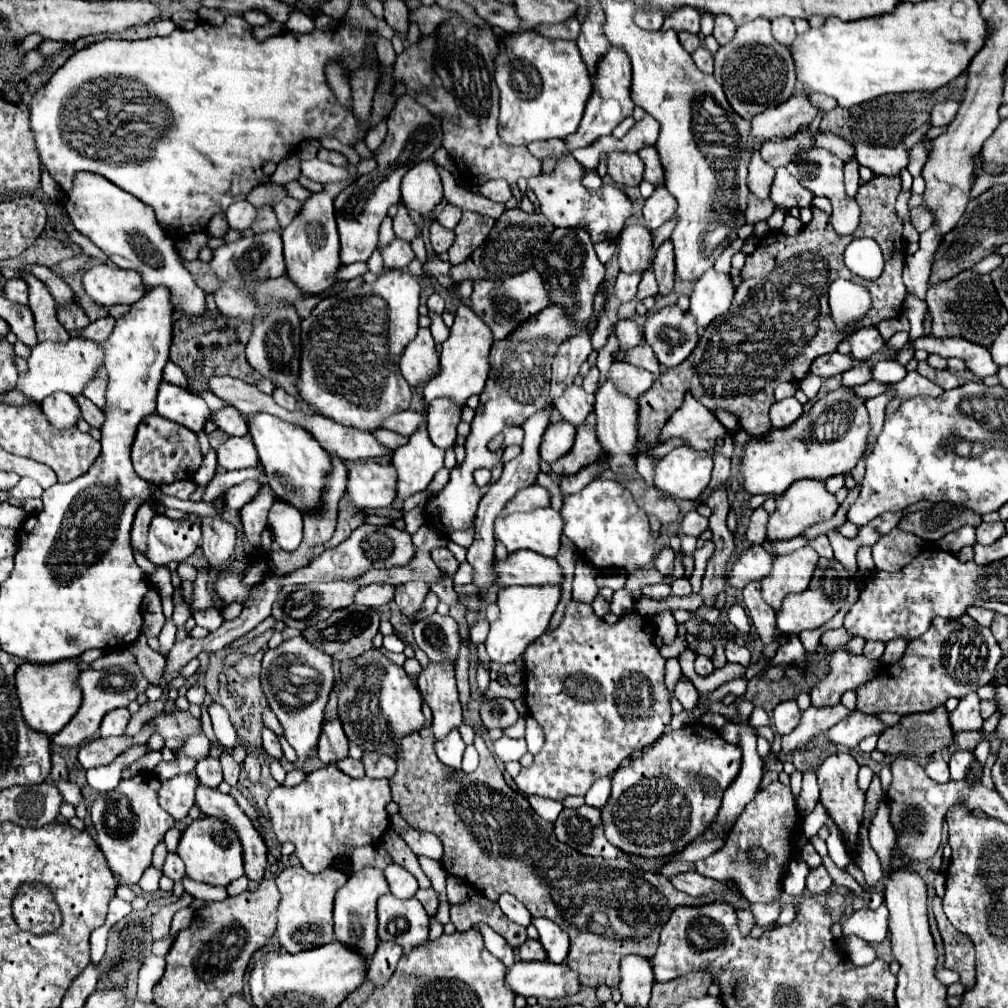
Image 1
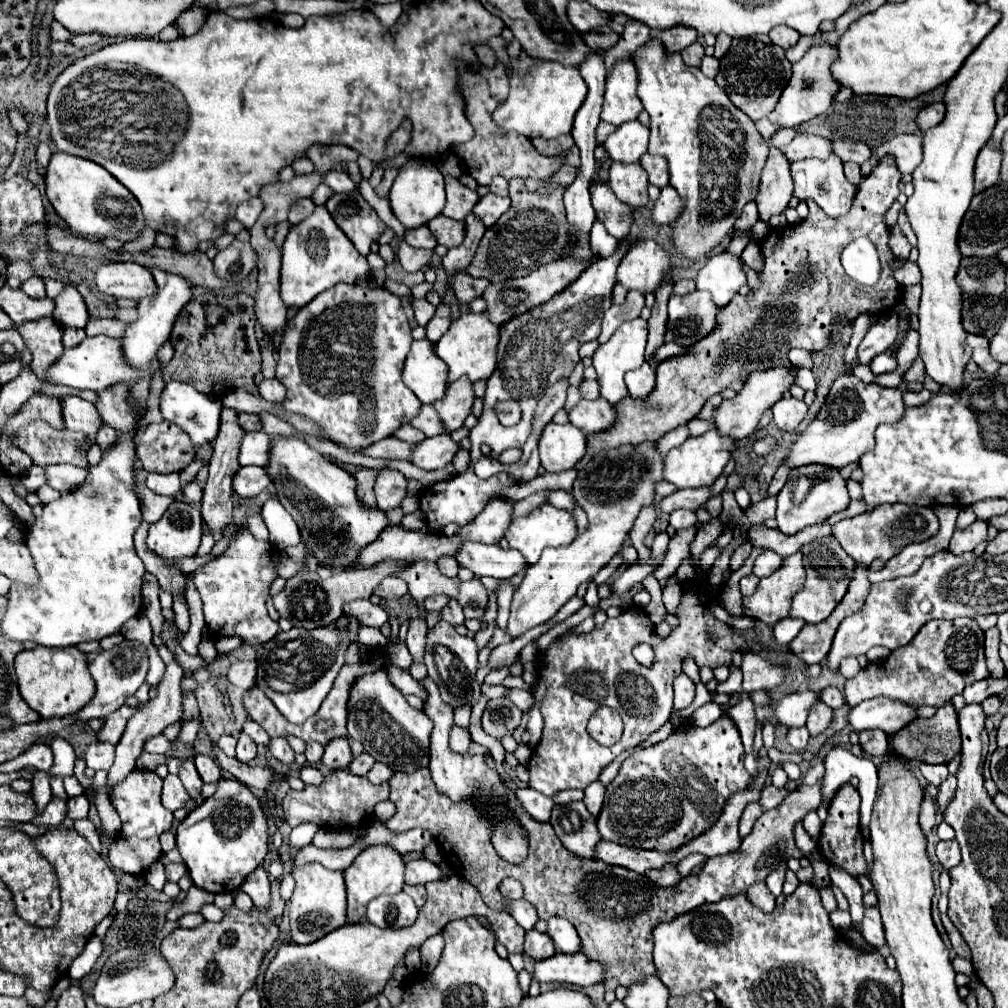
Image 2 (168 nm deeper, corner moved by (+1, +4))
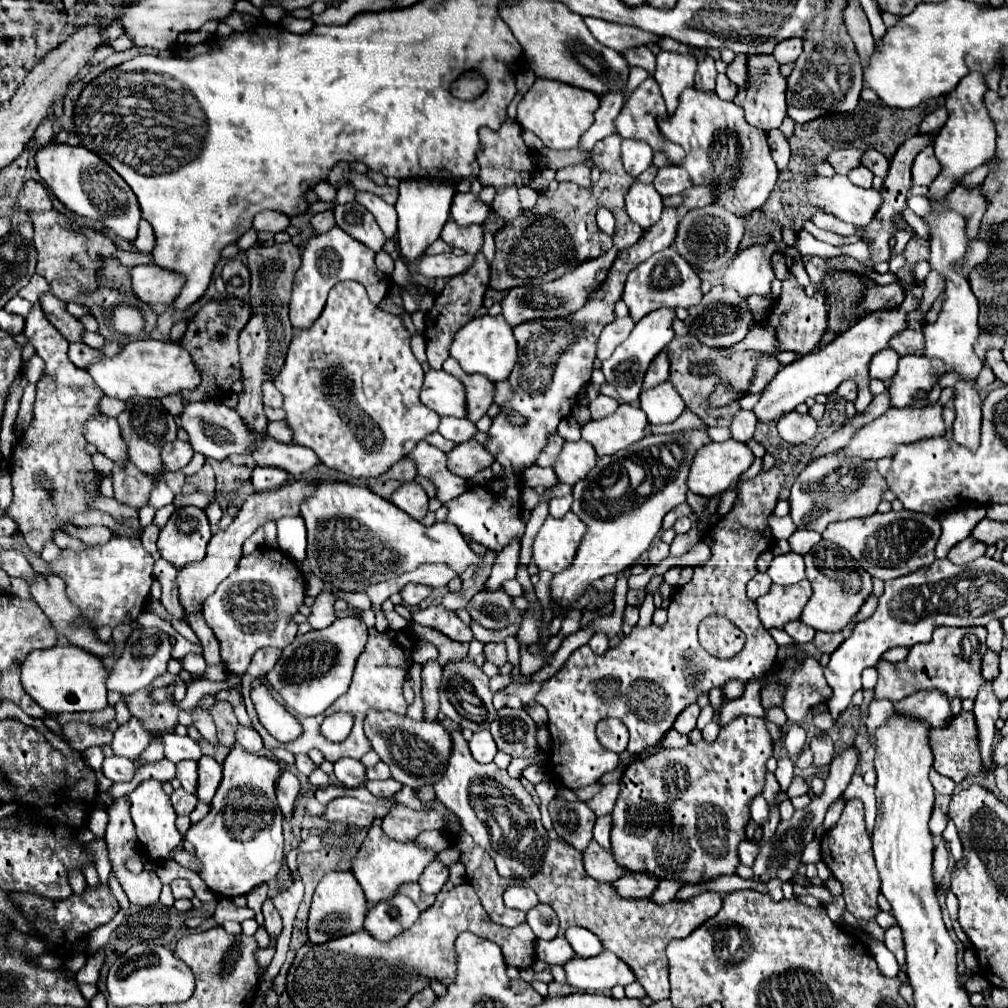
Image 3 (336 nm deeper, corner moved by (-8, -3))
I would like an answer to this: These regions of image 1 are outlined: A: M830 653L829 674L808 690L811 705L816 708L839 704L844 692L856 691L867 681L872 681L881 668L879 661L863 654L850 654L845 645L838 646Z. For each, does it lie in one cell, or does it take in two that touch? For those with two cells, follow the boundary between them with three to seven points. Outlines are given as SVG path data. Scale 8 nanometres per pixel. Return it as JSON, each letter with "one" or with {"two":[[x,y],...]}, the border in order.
{"A":"one"}

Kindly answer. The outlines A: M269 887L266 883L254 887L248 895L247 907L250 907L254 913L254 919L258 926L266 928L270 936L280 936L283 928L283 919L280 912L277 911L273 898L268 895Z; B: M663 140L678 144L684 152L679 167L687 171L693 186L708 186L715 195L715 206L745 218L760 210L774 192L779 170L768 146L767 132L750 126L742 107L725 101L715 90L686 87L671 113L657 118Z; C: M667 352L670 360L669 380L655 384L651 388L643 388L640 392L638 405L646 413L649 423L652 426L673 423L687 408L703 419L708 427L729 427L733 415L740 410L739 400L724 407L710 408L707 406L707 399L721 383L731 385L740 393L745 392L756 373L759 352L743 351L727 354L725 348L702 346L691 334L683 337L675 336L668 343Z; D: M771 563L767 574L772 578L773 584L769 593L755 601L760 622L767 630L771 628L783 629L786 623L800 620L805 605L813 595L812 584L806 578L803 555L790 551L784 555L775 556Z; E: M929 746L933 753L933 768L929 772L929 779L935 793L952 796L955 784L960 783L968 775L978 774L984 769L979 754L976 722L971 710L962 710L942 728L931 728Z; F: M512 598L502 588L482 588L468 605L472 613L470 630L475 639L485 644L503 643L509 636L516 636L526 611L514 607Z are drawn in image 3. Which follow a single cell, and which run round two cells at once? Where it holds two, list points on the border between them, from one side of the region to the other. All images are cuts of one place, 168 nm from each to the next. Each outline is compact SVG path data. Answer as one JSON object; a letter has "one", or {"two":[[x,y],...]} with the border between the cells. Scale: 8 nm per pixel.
{"A":{"two":[[268,895],[260,908],[263,916],[263,926]]},"B":"one","C":{"two":[[670,380],[679,394],[687,407]]},"D":{"two":[[805,578],[792,584],[773,584]]},"E":{"two":[[933,767],[941,774],[948,776],[955,783]]},"F":{"two":[[473,621],[478,622],[487,629],[502,629],[511,623],[519,625]]}}

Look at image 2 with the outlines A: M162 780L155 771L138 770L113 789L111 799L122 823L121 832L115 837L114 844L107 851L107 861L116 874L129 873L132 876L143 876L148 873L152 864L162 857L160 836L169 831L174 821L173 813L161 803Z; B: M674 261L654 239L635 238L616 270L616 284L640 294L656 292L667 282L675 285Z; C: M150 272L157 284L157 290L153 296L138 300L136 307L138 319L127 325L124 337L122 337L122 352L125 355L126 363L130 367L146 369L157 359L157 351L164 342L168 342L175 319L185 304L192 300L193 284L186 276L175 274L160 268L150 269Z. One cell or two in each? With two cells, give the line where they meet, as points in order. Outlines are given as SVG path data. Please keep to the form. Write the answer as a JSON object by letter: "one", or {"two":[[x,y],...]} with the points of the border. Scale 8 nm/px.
{"A":"one","B":"one","C":"one"}

